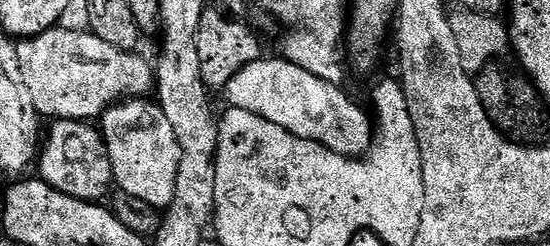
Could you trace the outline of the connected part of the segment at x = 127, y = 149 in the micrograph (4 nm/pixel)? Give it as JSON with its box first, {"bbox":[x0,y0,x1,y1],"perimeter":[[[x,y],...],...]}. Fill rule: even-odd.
{"bbox":[100,99,180,211],"perimeter":[[[126,99],[111,105],[100,118],[100,130],[111,159],[117,188],[128,195],[136,195],[136,199],[144,199],[144,203],[152,203],[152,207],[156,207],[159,211],[165,211],[169,209],[176,195],[180,143],[176,139],[176,131],[172,131],[172,123],[168,123],[168,115],[164,115],[160,104],[151,101]]]}

